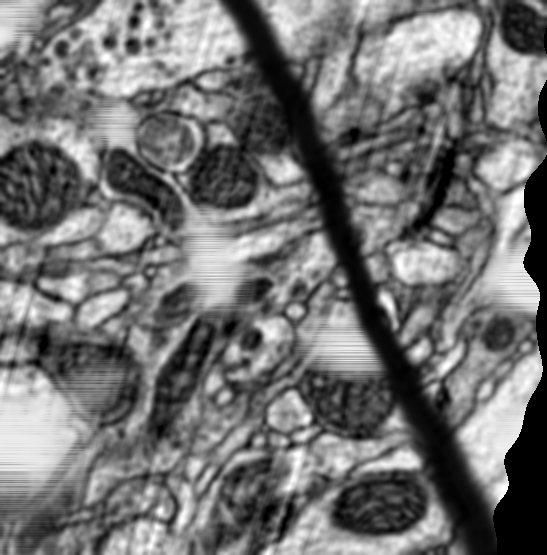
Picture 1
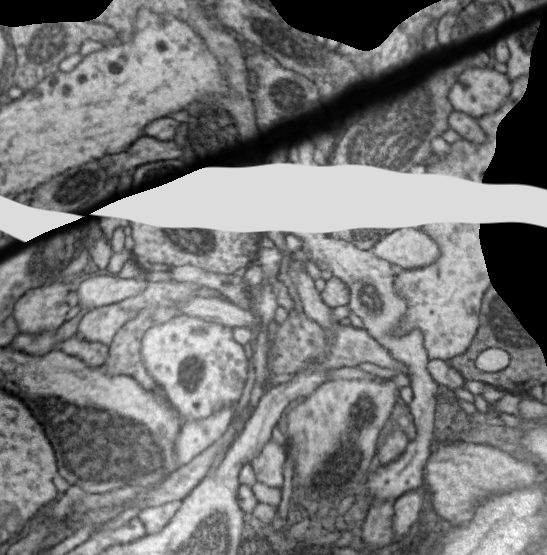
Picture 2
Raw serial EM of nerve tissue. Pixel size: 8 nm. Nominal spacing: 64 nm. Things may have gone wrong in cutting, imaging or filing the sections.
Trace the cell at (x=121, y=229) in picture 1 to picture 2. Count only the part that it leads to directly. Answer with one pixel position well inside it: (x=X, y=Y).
(x=46, y=310)

